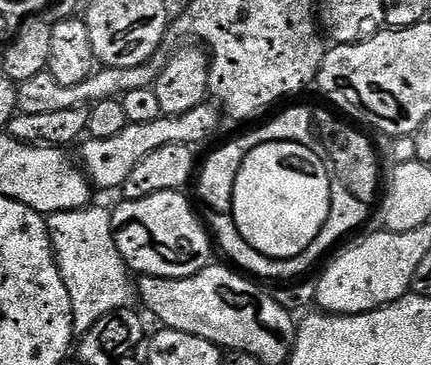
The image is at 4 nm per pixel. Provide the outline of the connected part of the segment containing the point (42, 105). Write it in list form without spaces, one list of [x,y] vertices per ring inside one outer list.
[[[156,55],[137,67],[113,67],[112,69],[103,67],[92,73],[89,79],[85,79],[83,85],[77,87],[64,87],[62,83],[57,83],[57,79],[53,79],[51,73],[44,71],[33,75],[33,79],[18,82],[17,110],[25,115],[42,115],[45,111],[78,109],[84,104],[83,97],[87,103],[104,101],[110,97],[122,98],[123,94],[129,91],[138,91],[141,87],[152,88],[163,69],[163,62],[164,58]]]

